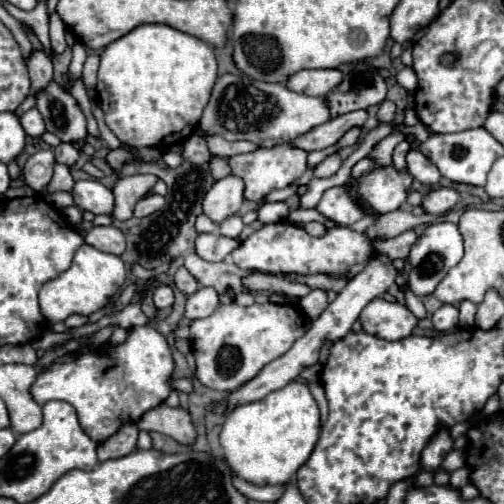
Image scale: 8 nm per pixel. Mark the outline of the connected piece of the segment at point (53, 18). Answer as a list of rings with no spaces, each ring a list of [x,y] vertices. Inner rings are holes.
[[[56,12],[50,14],[50,40],[54,54],[62,54],[66,50],[66,32],[60,16]]]

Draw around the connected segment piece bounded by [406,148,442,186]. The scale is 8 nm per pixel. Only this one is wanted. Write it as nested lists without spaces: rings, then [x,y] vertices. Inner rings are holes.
[[[412,148],[412,150],[408,152],[406,160],[408,160],[408,170],[410,170],[410,174],[412,174],[420,184],[432,186],[432,184],[438,184],[438,182],[440,182],[440,178],[442,178],[440,170],[438,170],[420,150]]]

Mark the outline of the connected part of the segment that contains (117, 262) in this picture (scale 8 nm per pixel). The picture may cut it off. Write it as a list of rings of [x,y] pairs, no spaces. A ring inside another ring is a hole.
[[[82,244],[82,248],[74,254],[72,266],[42,286],[40,310],[50,324],[62,322],[70,314],[86,314],[88,316],[88,314],[108,306],[112,296],[124,284],[124,280],[126,280],[126,268],[118,256],[106,254],[106,252],[100,252],[88,244]]]

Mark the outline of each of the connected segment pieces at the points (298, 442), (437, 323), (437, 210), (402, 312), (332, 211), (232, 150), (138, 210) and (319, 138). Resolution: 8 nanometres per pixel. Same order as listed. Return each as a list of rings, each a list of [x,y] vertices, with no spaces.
[[[290,382],[270,392],[264,400],[238,406],[226,416],[220,432],[224,458],[236,476],[264,486],[286,484],[296,470],[310,458],[320,438],[320,410],[304,382]]]
[[[442,304],[442,308],[436,310],[432,316],[432,324],[438,332],[446,332],[446,330],[458,326],[458,306]]]
[[[436,188],[428,192],[428,200],[426,196],[422,198],[422,208],[428,214],[444,214],[448,210],[452,210],[460,200],[460,194],[454,188]]]
[[[374,298],[360,314],[362,330],[384,340],[402,340],[412,334],[418,318],[398,302],[388,302],[384,298]]]
[[[342,186],[326,190],[316,210],[324,218],[336,222],[338,226],[352,226],[354,222],[358,222],[364,216],[364,210],[356,206],[354,198]]]
[[[206,136],[208,140],[208,146],[210,146],[210,152],[212,154],[218,154],[218,156],[224,156],[224,158],[230,158],[234,154],[244,154],[244,152],[252,152],[260,146],[254,146],[254,142],[228,142],[224,140],[222,136]]]
[[[158,194],[148,196],[148,198],[142,198],[142,200],[138,200],[138,204],[134,208],[134,216],[138,216],[138,218],[150,216],[154,210],[160,210],[164,204],[166,204],[164,196],[158,196]]]
[[[356,110],[344,116],[338,116],[334,120],[328,120],[322,126],[312,128],[312,132],[306,132],[294,140],[290,140],[292,146],[312,152],[312,150],[324,150],[328,146],[334,146],[350,128],[354,126],[362,126],[366,122],[366,112],[364,110]]]

